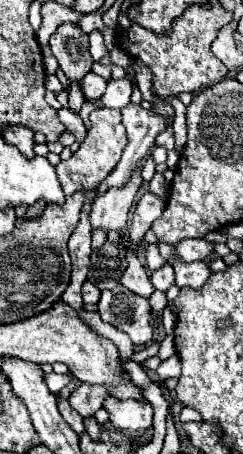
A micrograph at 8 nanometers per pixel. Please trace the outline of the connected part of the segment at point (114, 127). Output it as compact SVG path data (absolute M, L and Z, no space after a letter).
M99 109L91 112L89 115L90 128L85 136L85 140L81 142L79 150L73 152L73 156L65 162L61 162L57 166L57 176L61 180L61 186L67 194L73 194L77 190L91 190L95 188L119 162L121 152L127 144L127 136L125 136L125 128L121 122L121 112L112 109Z

